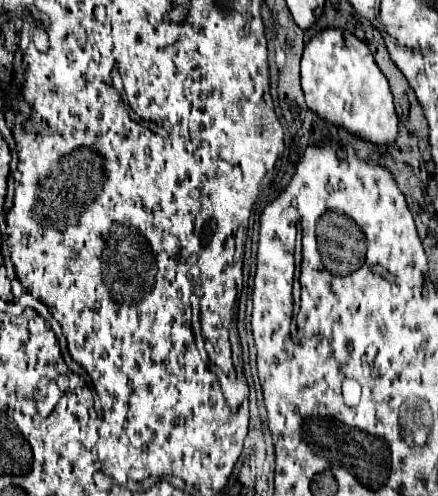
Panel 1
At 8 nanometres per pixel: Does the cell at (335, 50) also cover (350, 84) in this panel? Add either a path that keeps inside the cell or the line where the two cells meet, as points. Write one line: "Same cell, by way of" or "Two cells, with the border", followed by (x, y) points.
Same cell, by way of (353, 76)

